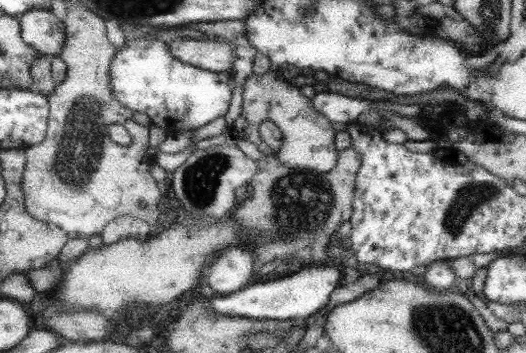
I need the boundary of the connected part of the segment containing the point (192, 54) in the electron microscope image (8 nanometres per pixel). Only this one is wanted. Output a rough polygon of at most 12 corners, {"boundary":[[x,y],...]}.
{"boundary":[[182,38],[169,50],[184,64],[232,71],[234,48],[220,38]]}

